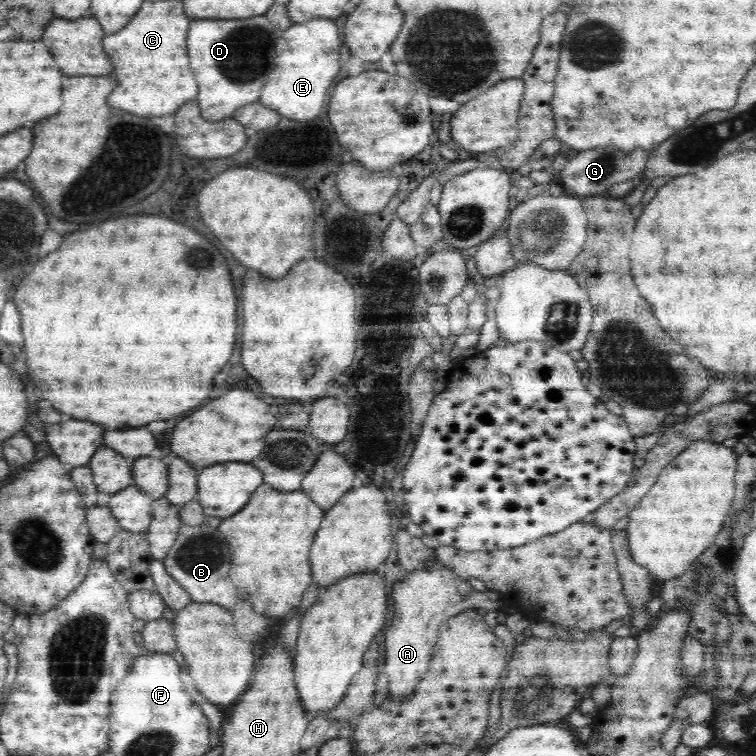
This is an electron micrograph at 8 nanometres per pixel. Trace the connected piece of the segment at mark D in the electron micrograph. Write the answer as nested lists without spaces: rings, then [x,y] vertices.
[[[266,16],[247,19],[194,20],[188,30],[190,64],[200,86],[198,104],[202,118],[218,121],[231,117],[246,104],[256,103],[262,86],[276,66],[276,42],[280,31]]]

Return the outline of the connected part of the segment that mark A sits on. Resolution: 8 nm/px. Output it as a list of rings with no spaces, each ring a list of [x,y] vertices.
[[[434,562],[407,573],[407,578],[392,585],[390,600],[394,600],[394,617],[385,628],[385,665],[390,699],[407,699],[423,679],[430,666],[432,652],[444,622],[469,609],[496,611],[498,600],[492,600],[492,591],[476,591],[470,583],[444,565]]]

